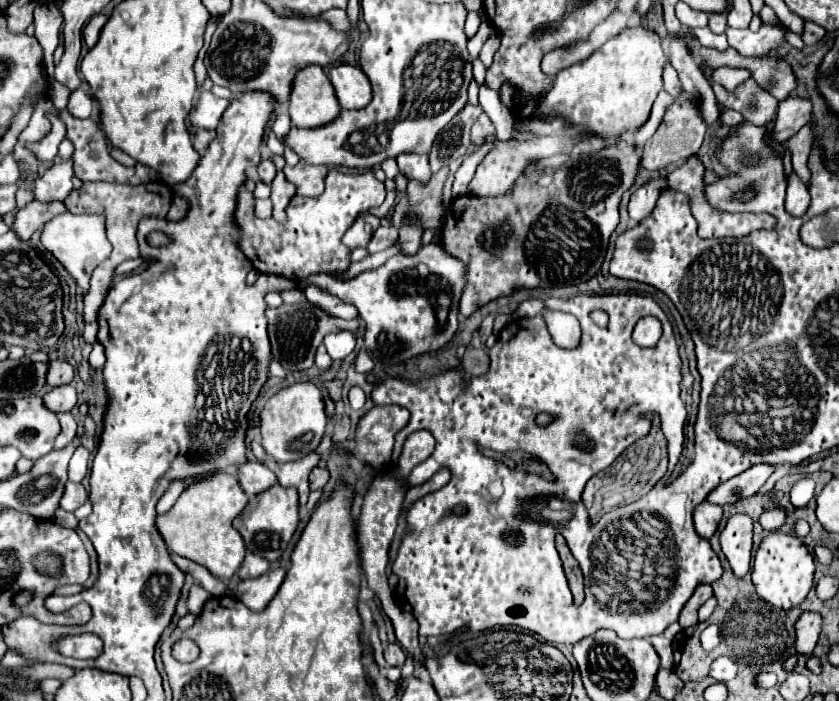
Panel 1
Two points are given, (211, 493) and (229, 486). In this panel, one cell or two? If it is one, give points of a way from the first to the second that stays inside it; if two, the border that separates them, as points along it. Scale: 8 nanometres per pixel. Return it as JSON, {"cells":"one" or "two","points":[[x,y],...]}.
{"cells":"one","points":[[220,492]]}

